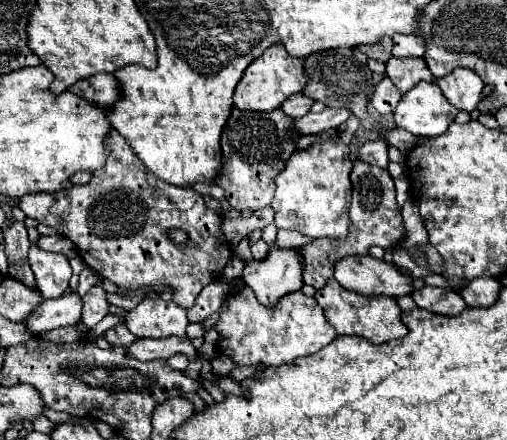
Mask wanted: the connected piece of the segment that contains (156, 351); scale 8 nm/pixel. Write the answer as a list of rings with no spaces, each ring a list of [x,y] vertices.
[[[139,338],[129,348],[127,354],[139,360],[167,360],[175,354],[185,354],[191,362],[197,360],[197,350],[191,346],[191,342],[185,338]]]

